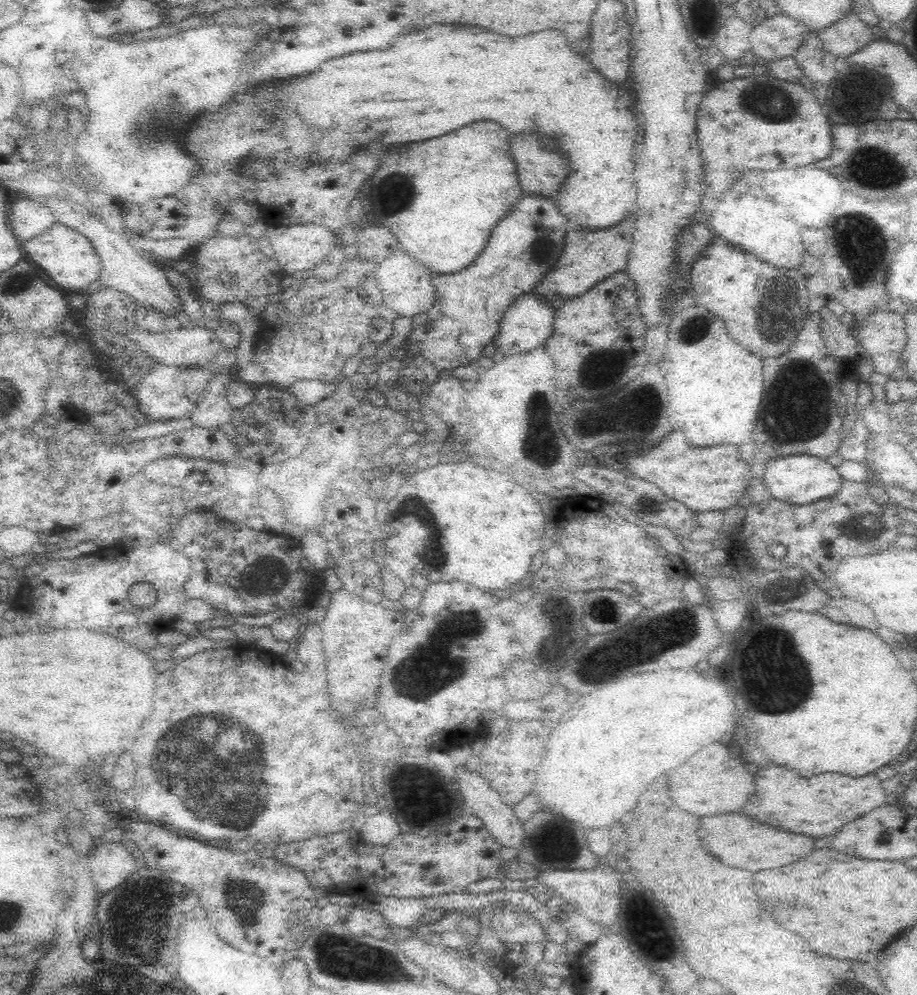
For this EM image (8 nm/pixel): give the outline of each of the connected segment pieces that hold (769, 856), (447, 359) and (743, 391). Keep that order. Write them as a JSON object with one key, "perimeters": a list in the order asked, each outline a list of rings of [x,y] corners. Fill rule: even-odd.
{"perimeters":[[[[724,814],[724,816],[714,816],[714,818],[702,818],[700,836],[710,838],[710,842],[716,842],[716,852],[718,852],[718,848],[726,848],[726,842],[732,840],[732,852],[730,852],[730,856],[724,854],[722,860],[726,860],[728,866],[744,868],[750,872],[772,870],[772,868],[780,868],[784,864],[792,864],[792,862],[800,860],[802,856],[810,854],[814,850],[814,840],[816,840],[816,838],[806,838],[800,834],[774,830],[766,824],[758,824],[756,820],[740,816],[740,814],[728,814],[728,816]]],[[[522,196],[518,206],[510,210],[510,214],[494,228],[486,250],[472,262],[472,266],[432,278],[432,286],[436,288],[436,316],[434,314],[420,314],[412,317],[403,324],[402,333],[394,350],[404,356],[402,370],[398,376],[398,388],[406,388],[406,392],[414,394],[428,394],[430,386],[442,378],[448,378],[452,370],[458,369],[466,361],[480,359],[491,351],[492,342],[499,332],[504,312],[510,309],[514,302],[512,294],[528,290],[530,286],[540,284],[546,272],[558,262],[565,244],[566,218],[558,212],[556,202],[542,196]]],[[[683,306],[672,315],[668,342],[657,364],[668,386],[670,424],[674,430],[682,430],[694,446],[742,444],[754,432],[762,402],[762,362],[766,359],[750,352],[730,340],[722,320],[706,308]]]]}

